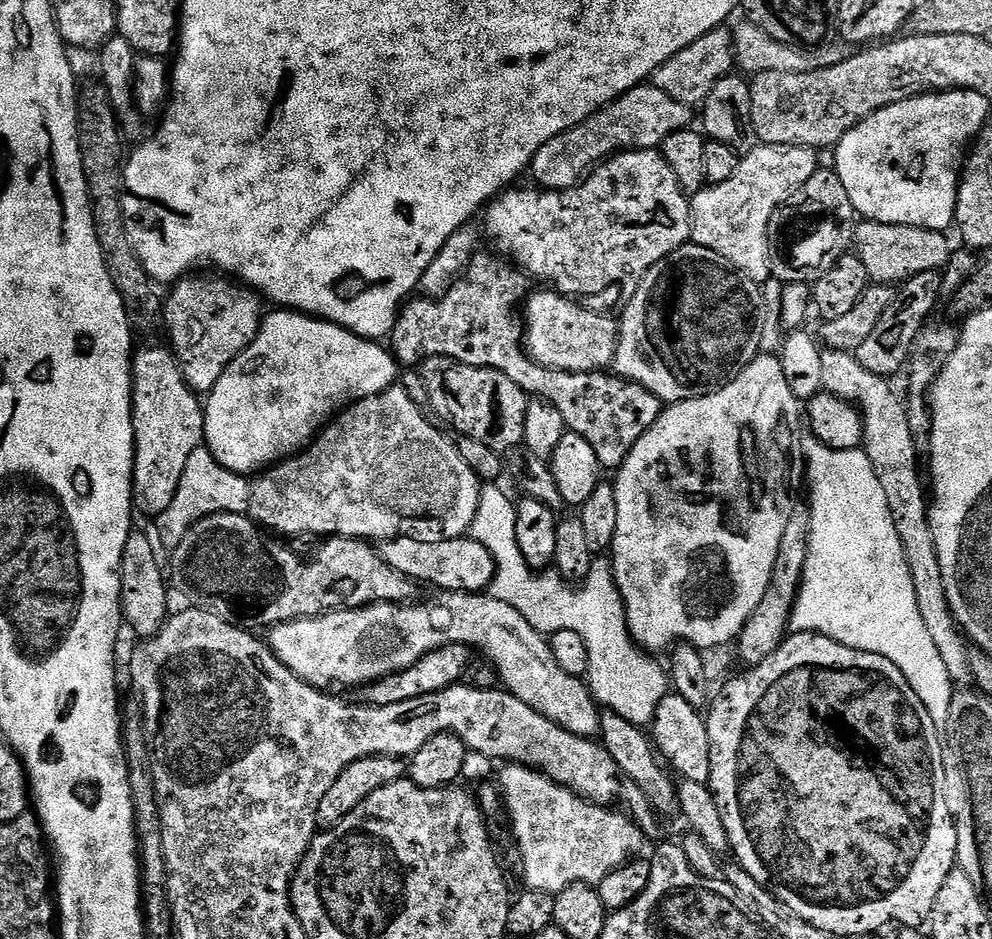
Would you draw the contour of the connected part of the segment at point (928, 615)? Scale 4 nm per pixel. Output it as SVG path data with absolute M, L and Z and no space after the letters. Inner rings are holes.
M824 348L822 358L822 380L823 391L834 394L843 400L849 400L860 409L860 417L864 419L864 443L862 450L870 458L870 466L878 474L882 482L882 490L886 494L886 506L890 506L890 518L894 518L892 528L898 530L898 538L902 542L902 550L906 562L910 566L910 578L914 582L914 598L918 598L918 614L922 614L922 623L930 634L942 663L946 665L946 674L950 674L953 685L968 686L973 683L972 667L968 661L969 641L959 624L956 623L954 614L950 610L950 602L946 598L946 582L942 582L942 566L938 562L938 550L934 546L934 534L928 521L928 505L930 503L929 493L926 491L926 480L920 477L922 472L922 460L916 457L918 445L913 435L910 434L910 420L905 401L891 388L889 381L878 374L870 374L862 364L856 360L855 355L850 352L839 352L833 348Z

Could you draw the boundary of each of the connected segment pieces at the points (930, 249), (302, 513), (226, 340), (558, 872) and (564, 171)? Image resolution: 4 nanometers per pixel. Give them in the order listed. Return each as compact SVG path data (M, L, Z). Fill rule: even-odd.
M864 220L857 223L854 255L866 266L866 274L872 284L899 286L914 274L940 272L952 258L953 245L948 245L949 237L942 232L883 224L877 220Z
M393 386L343 409L299 455L295 458L281 460L279 464L261 471L251 481L247 515L255 520L261 529L269 530L268 528L273 528L274 531L281 532L281 534L276 533L281 537L296 536L299 532L313 532L314 535L320 536L319 538L350 536L365 542L383 542L393 540L399 536L414 538L418 542L442 542L443 540L461 539L471 529L474 518L478 514L482 482L476 477L474 470L470 470L466 458L462 458L459 447L455 443L451 444L435 428L437 425L429 419L425 409L423 407L420 409L408 396L411 396L409 389L403 386Z
M227 274L196 275L186 275L171 285L172 293L169 291L164 301L164 328L172 339L170 348L180 364L186 382L193 392L207 394L214 390L214 386L218 386L218 378L226 374L230 362L234 362L238 354L245 352L260 333L260 326L266 315L266 304L255 288L250 288Z
M508 762L501 768L504 769L500 772L498 791L503 811L508 811L508 820L512 823L512 836L516 839L516 852L520 855L520 872L529 889L555 894L566 890L566 886L571 884L598 886L602 878L606 878L606 874L628 863L646 843L644 833L637 828L632 817L623 811L615 807L604 808L601 804L592 804L576 792L555 784L543 772L527 768L525 764Z
M645 82L638 88L631 88L612 104L599 108L590 118L578 126L550 138L534 154L530 165L530 176L541 189L560 192L564 188L575 188L597 164L630 148L659 149L670 134L689 127L693 109L689 105L670 98L662 90Z

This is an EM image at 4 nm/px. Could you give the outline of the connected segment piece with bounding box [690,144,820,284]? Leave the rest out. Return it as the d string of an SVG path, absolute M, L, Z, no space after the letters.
M758 144L756 148L748 153L745 153L739 162L738 170L734 172L732 178L727 179L726 182L705 187L701 192L695 193L691 199L692 206L692 230L690 234L691 241L700 246L706 246L707 249L714 250L715 253L721 254L726 258L736 271L740 271L744 276L750 277L752 281L764 284L772 272L772 256L774 257L774 244L772 241L772 233L770 234L770 222L776 212L776 208L780 207L784 202L791 201L793 194L797 189L805 184L813 176L816 171L819 171L820 164L818 164L819 153L808 147L788 147L781 148L779 145L761 145Z

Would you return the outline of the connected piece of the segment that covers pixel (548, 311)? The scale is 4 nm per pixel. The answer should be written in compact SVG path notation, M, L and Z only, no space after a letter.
M555 290L544 291L548 292L533 291L522 312L522 343L528 355L553 372L598 372L607 369L616 357L618 324L600 312L583 308L580 305L583 303L561 296Z

